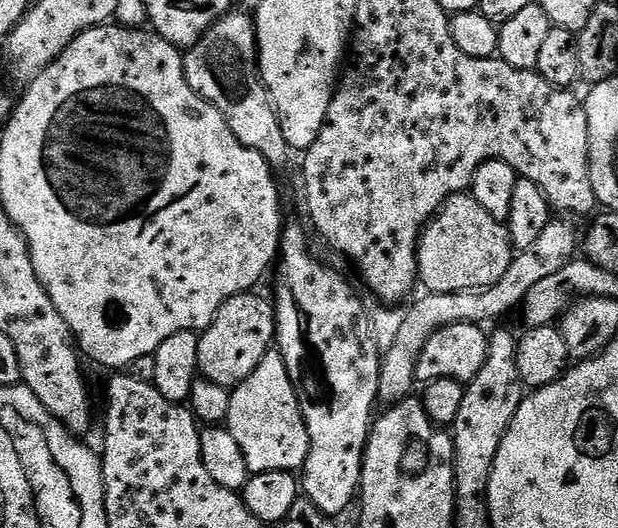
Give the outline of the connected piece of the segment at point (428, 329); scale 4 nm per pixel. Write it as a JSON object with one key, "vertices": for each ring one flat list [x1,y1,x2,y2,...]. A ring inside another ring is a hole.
{"vertices":[[552,220,544,232,529,248,517,251,508,272,496,280,494,286,485,290,465,290,464,292,444,292,443,294,423,293,423,298,409,311,403,313,400,332,392,340,392,348,382,354,382,367,378,377,378,402,393,404,403,398,411,397,413,386,416,386,416,364,424,344,440,328,457,322,477,322,487,324,493,318,502,318,509,310,517,311,528,292,535,284,540,284,547,276,556,276,560,268,575,261,576,251,580,246,580,234,574,231,570,220],[562,221,562,222,558,222],[575,250,575,254,574,254]]}

